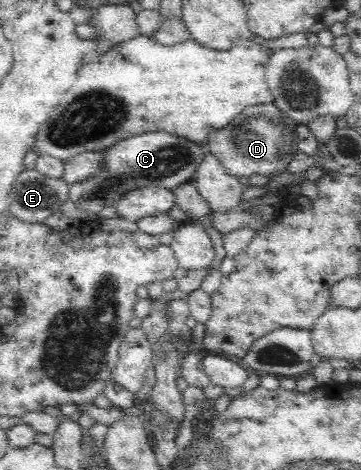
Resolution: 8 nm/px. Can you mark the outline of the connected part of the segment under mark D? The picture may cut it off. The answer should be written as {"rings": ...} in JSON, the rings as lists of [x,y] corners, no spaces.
{"rings":[[[276,104],[254,105],[244,109],[226,127],[212,130],[207,144],[209,152],[234,177],[250,175],[278,175],[282,173],[294,155],[298,153],[298,123],[290,119]]]}

